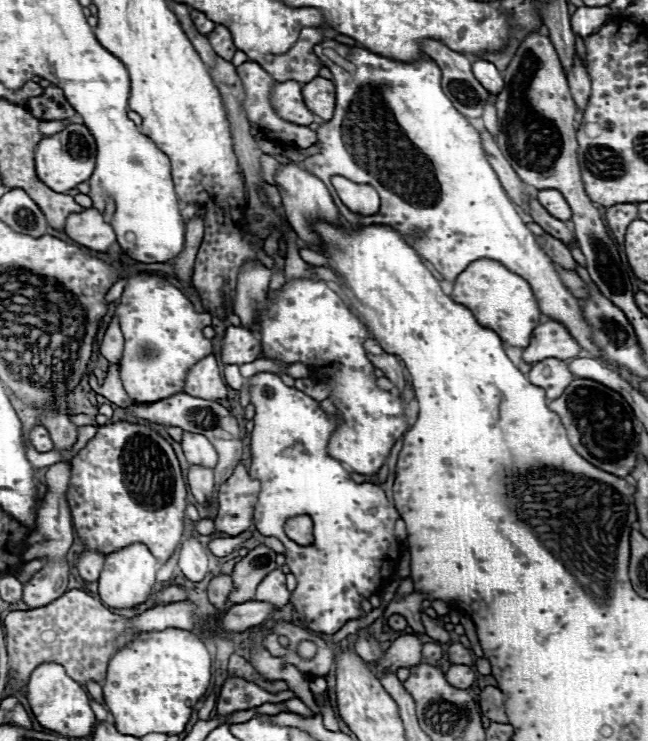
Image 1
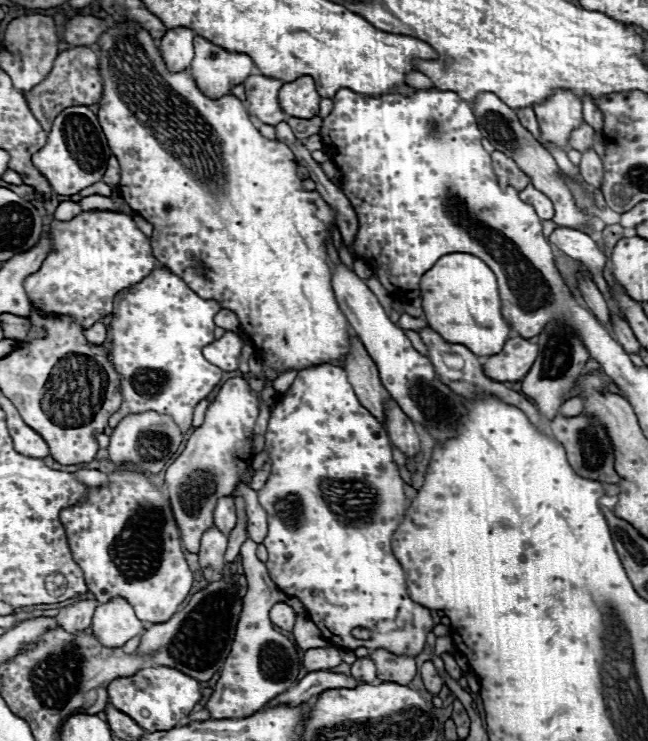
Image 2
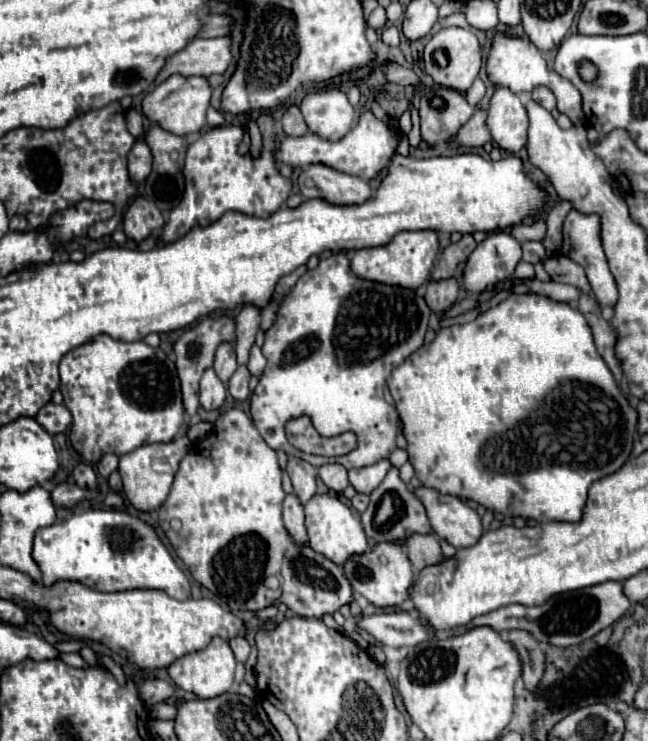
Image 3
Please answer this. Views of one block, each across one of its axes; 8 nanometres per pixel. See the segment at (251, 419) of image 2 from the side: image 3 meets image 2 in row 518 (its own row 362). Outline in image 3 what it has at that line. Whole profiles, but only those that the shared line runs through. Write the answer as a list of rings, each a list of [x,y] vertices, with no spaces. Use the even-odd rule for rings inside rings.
[[[220,316],[220,318],[204,318],[200,324],[188,328],[178,342],[174,344],[174,352],[176,352],[176,368],[178,368],[178,376],[182,382],[182,402],[184,402],[184,412],[188,416],[194,416],[200,408],[198,404],[198,384],[202,378],[202,372],[206,368],[212,366],[214,362],[214,352],[216,346],[220,342],[234,342],[234,320],[230,320],[228,316]]]

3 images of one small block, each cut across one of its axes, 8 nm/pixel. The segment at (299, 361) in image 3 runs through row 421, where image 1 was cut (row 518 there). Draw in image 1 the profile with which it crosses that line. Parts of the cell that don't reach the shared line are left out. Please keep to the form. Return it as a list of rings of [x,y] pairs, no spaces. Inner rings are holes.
[[[258,372],[250,380],[252,404],[256,406],[254,430],[252,430],[252,466],[250,476],[260,482],[258,500],[254,504],[254,526],[264,536],[276,536],[286,548],[286,564],[296,576],[298,586],[292,592],[292,606],[298,612],[302,626],[322,632],[336,634],[346,622],[362,616],[360,602],[376,594],[396,570],[396,556],[400,558],[400,546],[396,544],[394,524],[400,518],[396,508],[388,502],[384,490],[374,484],[356,484],[350,472],[328,454],[330,436],[336,430],[336,420],[320,408],[320,402],[308,394],[286,386],[278,374]],[[308,514],[314,522],[314,542],[310,546],[298,546],[284,534],[284,524],[292,516]]]

